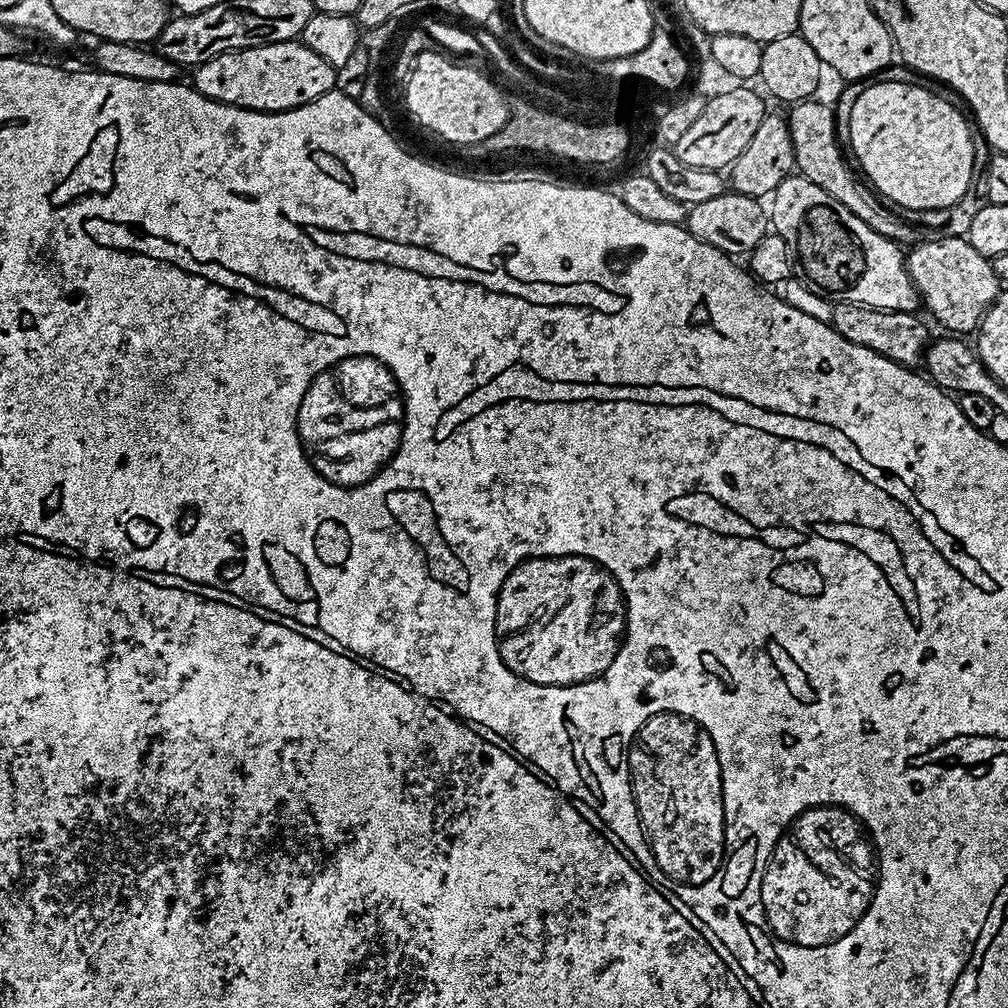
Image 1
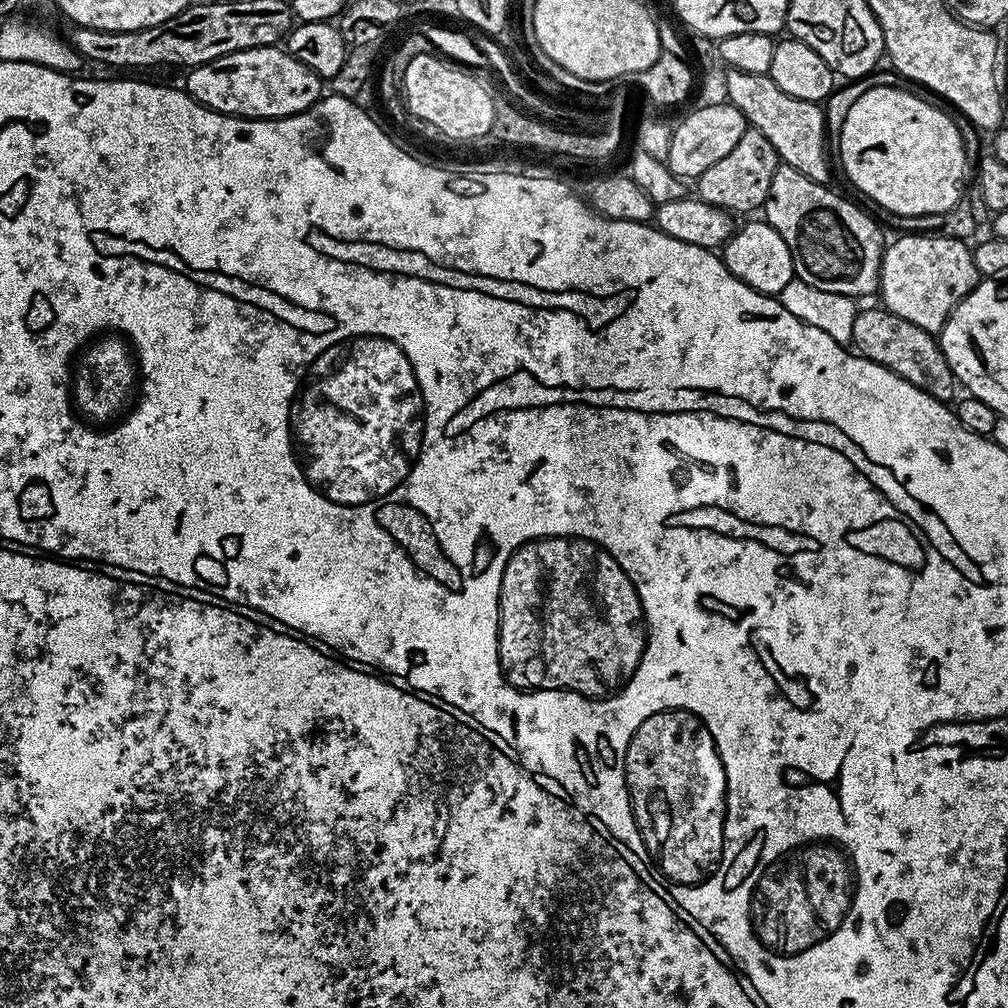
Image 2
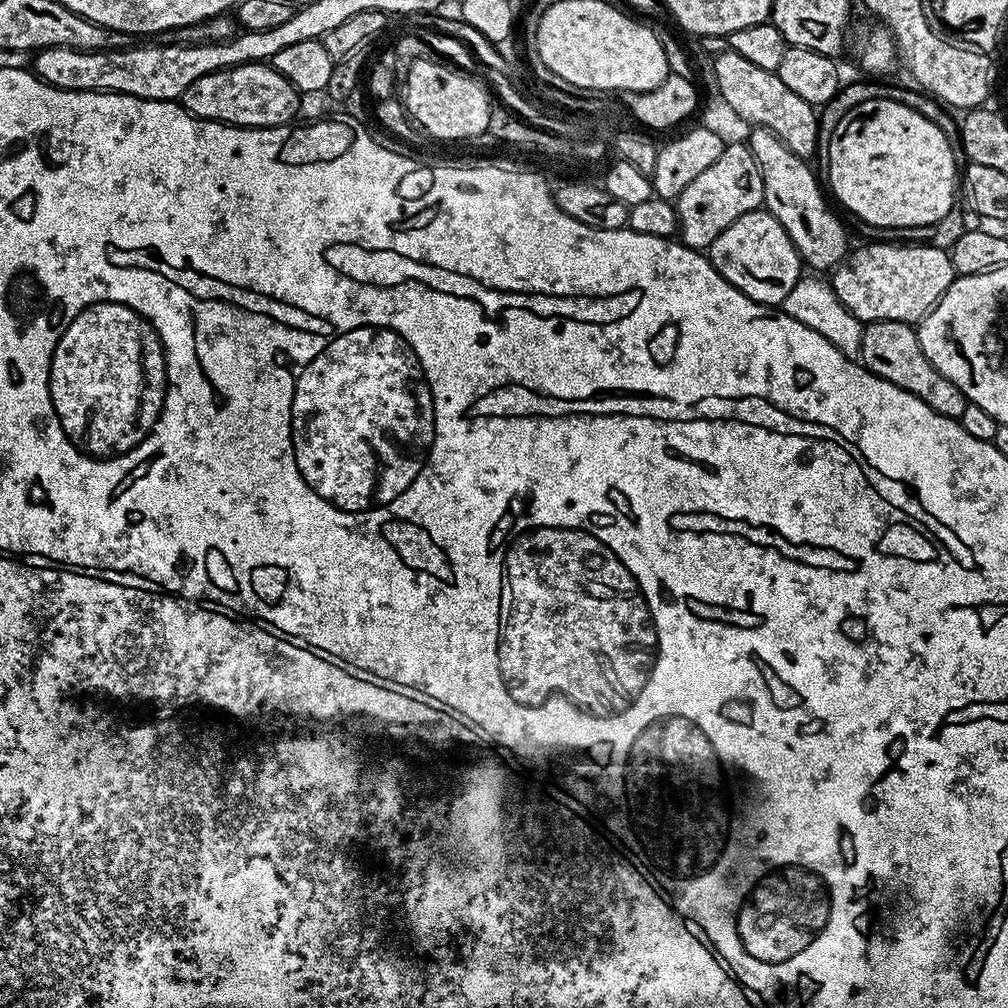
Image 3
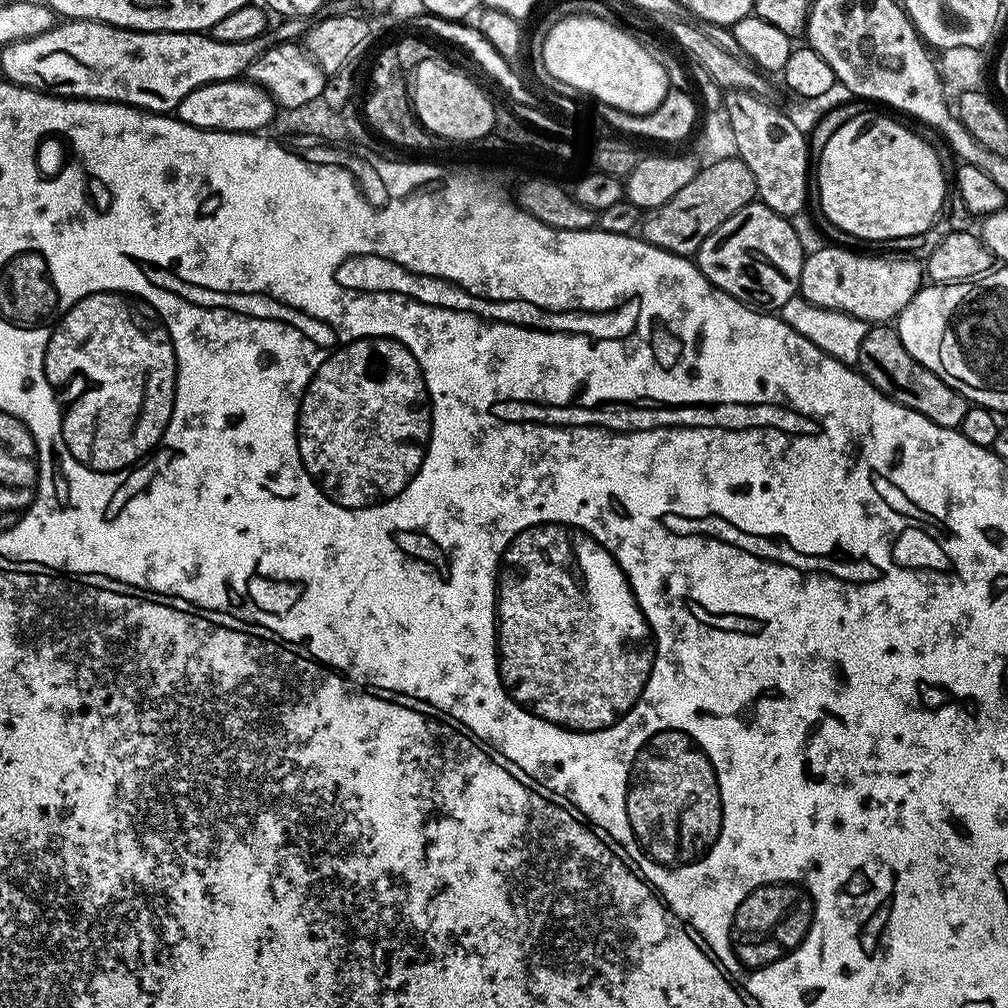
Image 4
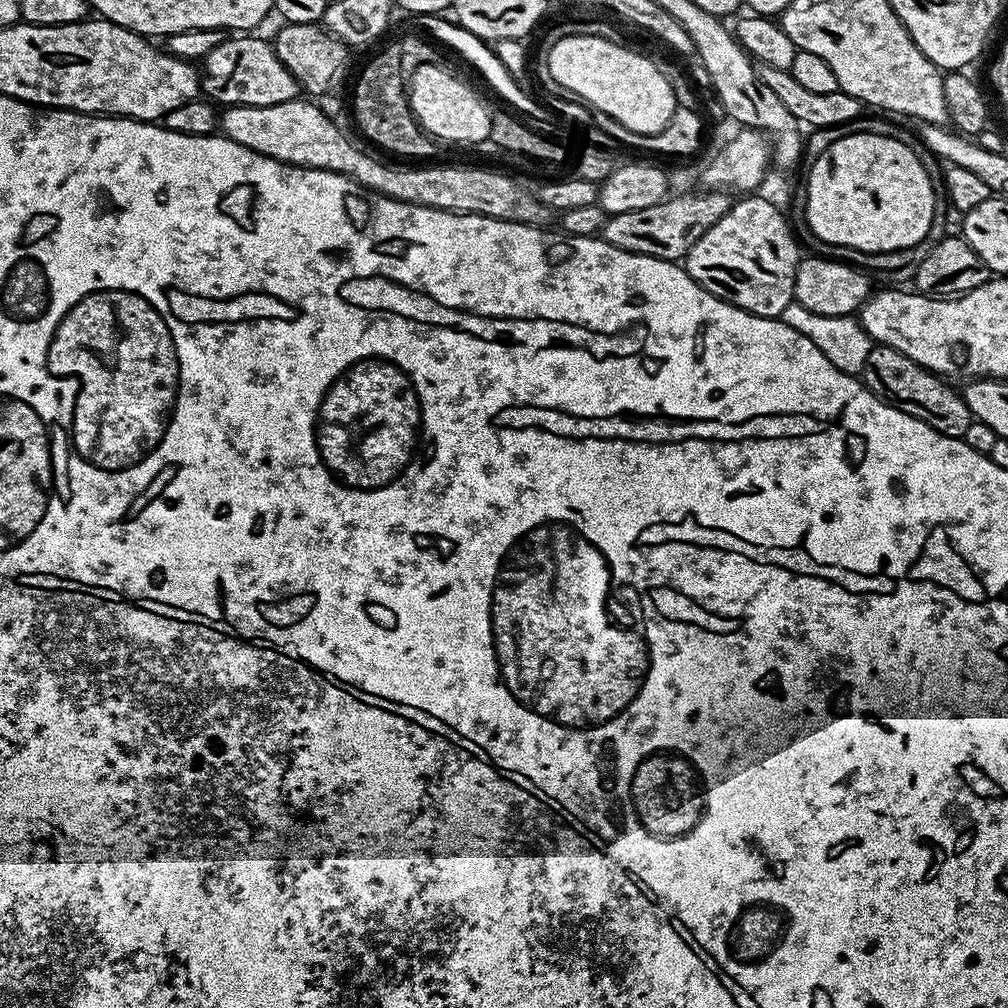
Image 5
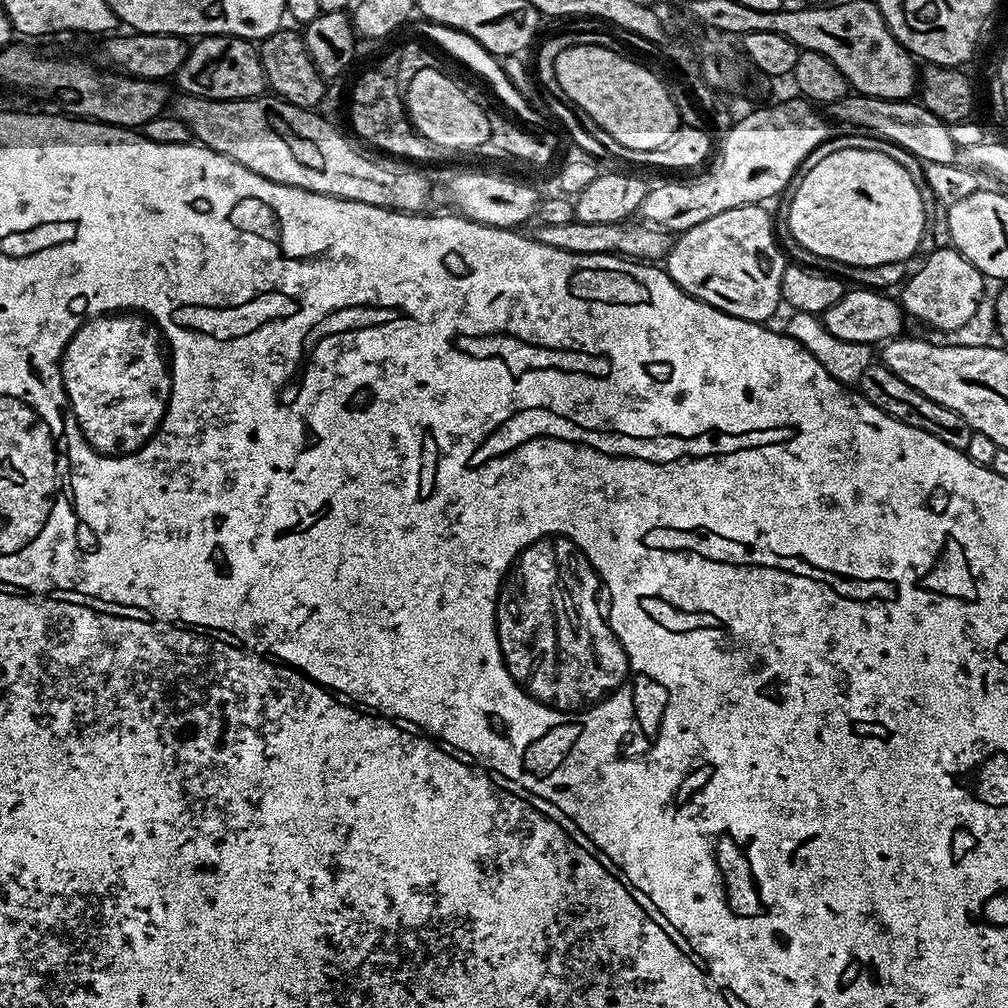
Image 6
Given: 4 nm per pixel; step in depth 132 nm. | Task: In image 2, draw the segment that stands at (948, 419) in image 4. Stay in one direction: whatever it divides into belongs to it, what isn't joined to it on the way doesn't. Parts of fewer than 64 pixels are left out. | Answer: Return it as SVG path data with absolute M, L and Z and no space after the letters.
M883 306L861 307L857 311L851 347L866 359L878 362L878 366L886 366L886 370L906 378L918 386L918 390L936 400L952 402L957 399L958 381L950 370L950 362L946 362L946 354L942 354L939 339L933 333L922 330L922 326L914 326L914 322L906 322L906 318L898 318L898 314Z

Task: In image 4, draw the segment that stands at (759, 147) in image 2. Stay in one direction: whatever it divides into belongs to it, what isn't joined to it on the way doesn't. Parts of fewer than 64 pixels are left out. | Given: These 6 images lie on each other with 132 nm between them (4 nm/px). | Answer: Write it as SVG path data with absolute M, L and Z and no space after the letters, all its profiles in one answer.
M725 154L722 162L696 171L694 178L690 178L690 182L686 182L686 186L682 186L682 190L670 198L670 202L647 209L641 215L638 235L646 243L676 256L691 257L702 246L705 238L718 230L726 218L730 218L730 214L738 214L742 206L756 199L756 183L754 174L750 174L750 166L746 166L746 162L742 162L735 154Z

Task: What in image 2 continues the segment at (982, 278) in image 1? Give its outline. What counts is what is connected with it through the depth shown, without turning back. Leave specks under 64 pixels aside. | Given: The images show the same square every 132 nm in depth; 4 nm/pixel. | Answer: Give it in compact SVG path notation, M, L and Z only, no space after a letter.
M900 234L897 240L887 245L884 257L880 263L880 287L878 296L881 296L883 307L889 312L898 314L898 318L906 318L906 322L914 322L914 326L922 326L922 330L938 334L944 329L950 313L956 309L958 302L966 298L976 289L982 277L974 266L972 248L965 241L954 236L939 234Z

